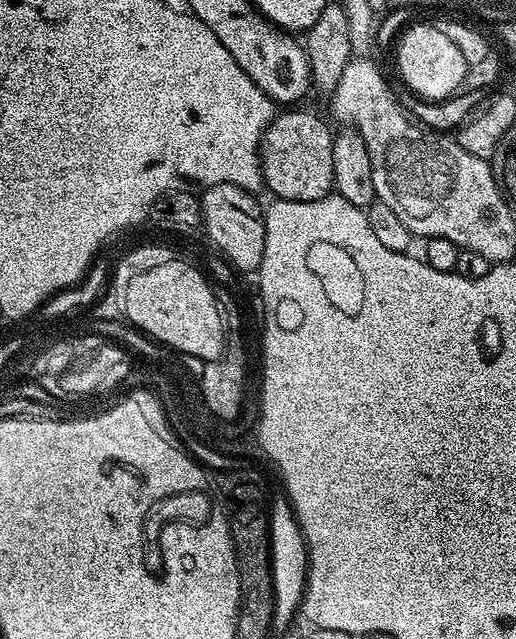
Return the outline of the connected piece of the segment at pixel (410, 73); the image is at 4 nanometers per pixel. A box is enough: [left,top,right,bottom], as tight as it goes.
[396,20,469,100]

